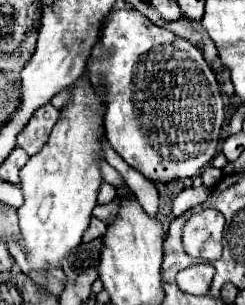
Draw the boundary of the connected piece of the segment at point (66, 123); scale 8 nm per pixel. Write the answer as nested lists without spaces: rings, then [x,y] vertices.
[[[82,76],[72,86],[72,98],[62,108],[60,120],[56,122],[48,142],[42,146],[42,150],[26,162],[26,166],[20,172],[22,178],[22,192],[24,192],[24,204],[16,210],[20,218],[20,232],[22,232],[22,244],[26,248],[26,260],[32,270],[36,270],[38,276],[46,276],[48,266],[60,266],[60,260],[74,252],[82,244],[82,234],[90,224],[92,208],[96,206],[96,194],[102,184],[98,158],[102,158],[102,148],[98,144],[102,136],[102,114],[100,114],[100,98],[96,96],[96,90],[92,88],[88,76]]]

